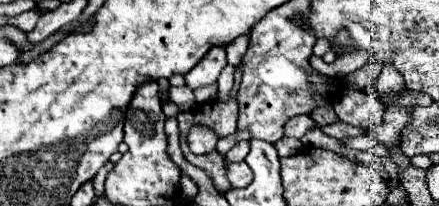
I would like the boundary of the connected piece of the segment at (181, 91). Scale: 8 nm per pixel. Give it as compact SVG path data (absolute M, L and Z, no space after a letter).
M184 85L184 87L170 87L168 95L170 95L170 101L174 101L174 103L182 105L182 109L184 109L184 111L190 111L190 109L194 107L194 103L196 103L194 93L192 93L186 85Z

